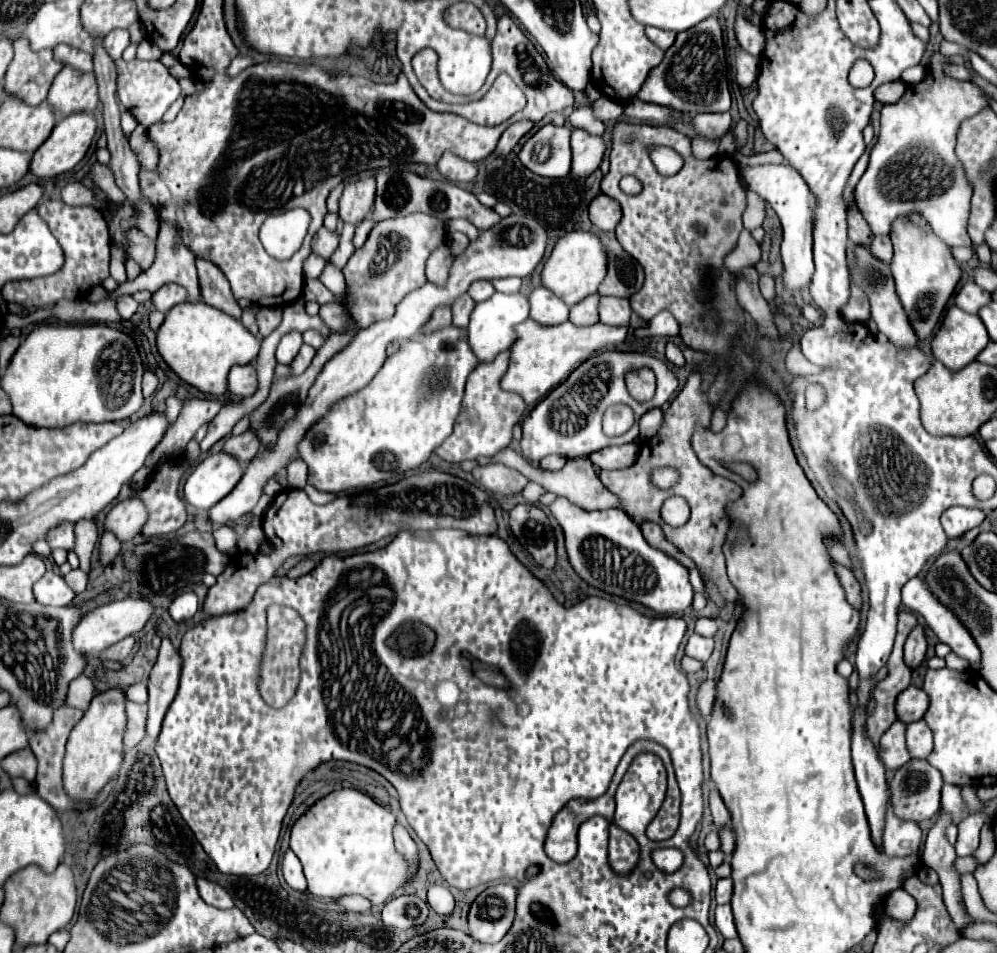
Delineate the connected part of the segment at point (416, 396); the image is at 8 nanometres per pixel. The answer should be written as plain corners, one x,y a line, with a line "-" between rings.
447,325
443,329
421,333
405,341
397,353
387,357
381,371
367,387
333,403
327,415
313,423
311,429
303,435
297,449
299,457
309,467
309,483
319,491
341,493
353,487
369,487
379,481
387,481
393,475
417,469
429,459
433,449
453,433
455,419
461,411
465,381
477,365
479,361
469,345
467,329

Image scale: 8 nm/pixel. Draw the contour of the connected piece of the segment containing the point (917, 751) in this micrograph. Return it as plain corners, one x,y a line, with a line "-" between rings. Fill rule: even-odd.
923,719
907,725
907,747
917,759
927,759
933,751
933,731

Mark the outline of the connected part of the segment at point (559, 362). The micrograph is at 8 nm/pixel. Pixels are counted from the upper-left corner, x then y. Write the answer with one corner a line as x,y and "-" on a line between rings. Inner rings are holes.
527,319
517,329
517,345
511,347
509,369
501,381
505,391
513,391
525,399
527,405
539,403
553,387
561,385
581,363
589,357
599,355
603,351
615,349
619,343
625,341
627,327
609,327
605,323
595,323
589,327
573,325
565,321
561,325
541,325
533,319

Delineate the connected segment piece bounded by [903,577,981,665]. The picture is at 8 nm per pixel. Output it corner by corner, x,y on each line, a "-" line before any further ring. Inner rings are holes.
915,577
905,583
903,605
909,607
913,613
919,613
925,623
935,631
939,641
947,643
953,653
969,659
971,665
981,659
981,649
977,647
971,633
963,627
957,615
933,595
925,579

